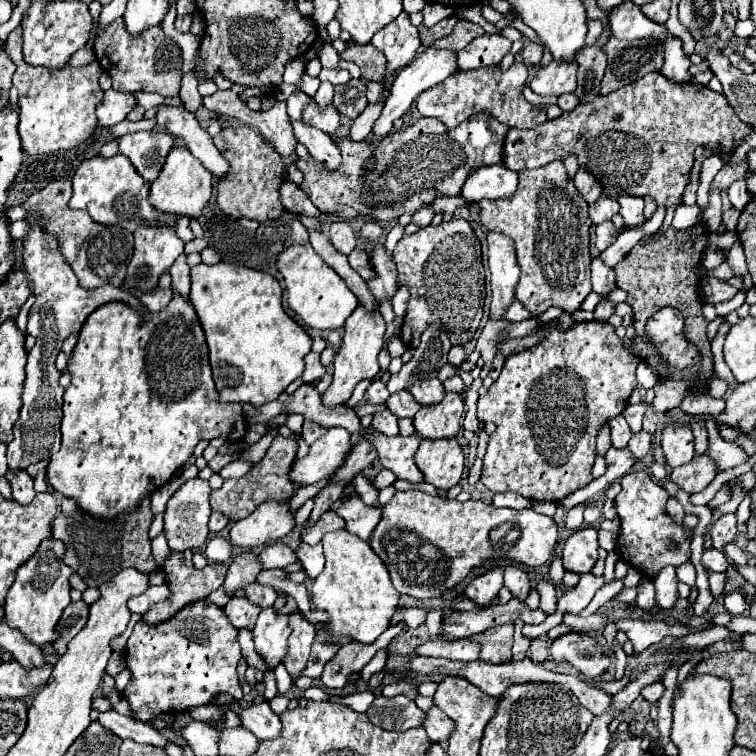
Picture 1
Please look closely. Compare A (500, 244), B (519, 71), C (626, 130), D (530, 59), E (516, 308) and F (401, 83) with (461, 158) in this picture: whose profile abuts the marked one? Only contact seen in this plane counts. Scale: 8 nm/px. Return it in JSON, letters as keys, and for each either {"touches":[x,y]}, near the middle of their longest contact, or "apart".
{"A":"apart","B":{"touches":[467,119]},"C":{"touches":[502,146]},"D":"apart","E":"apart","F":{"touches":[384,136]}}

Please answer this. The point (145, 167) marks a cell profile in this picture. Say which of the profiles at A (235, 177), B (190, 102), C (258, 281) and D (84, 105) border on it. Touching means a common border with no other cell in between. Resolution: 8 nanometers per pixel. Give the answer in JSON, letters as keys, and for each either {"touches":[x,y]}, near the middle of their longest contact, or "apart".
{"A":"apart","B":"apart","C":"apart","D":"apart"}

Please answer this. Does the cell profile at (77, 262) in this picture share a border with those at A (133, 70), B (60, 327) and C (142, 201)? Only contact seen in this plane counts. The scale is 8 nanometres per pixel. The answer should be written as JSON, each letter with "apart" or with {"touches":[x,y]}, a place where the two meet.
{"A":"apart","B":{"touches":[65,258]},"C":{"touches":[90,215]}}

